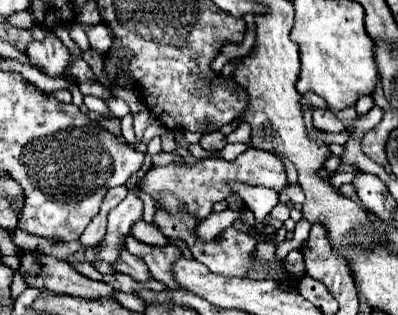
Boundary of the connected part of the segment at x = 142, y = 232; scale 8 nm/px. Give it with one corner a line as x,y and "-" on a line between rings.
143,219
133,223
133,237
139,239
141,243
149,243
149,245
165,245
167,243
165,235
161,235
161,231
153,223
147,223

